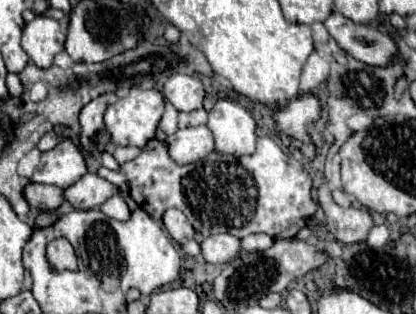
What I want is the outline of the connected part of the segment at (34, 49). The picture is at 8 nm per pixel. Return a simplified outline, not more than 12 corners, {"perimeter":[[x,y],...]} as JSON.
{"perimeter":[[36,17],[22,29],[22,49],[50,67],[64,49],[62,25]]}

